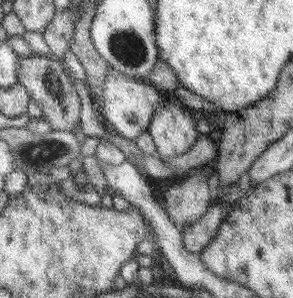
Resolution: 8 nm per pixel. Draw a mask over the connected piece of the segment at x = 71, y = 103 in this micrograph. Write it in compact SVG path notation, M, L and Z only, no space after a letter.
M36 54L20 57L18 69L19 84L30 94L40 107L42 117L54 130L72 132L80 123L80 97L76 93L73 78L66 74L60 60Z

